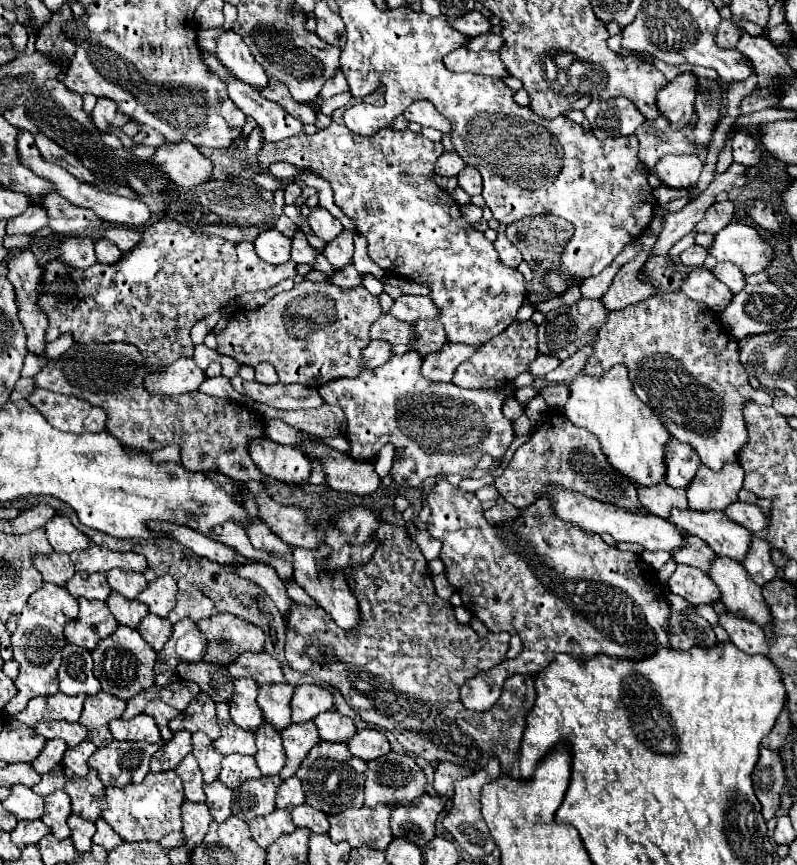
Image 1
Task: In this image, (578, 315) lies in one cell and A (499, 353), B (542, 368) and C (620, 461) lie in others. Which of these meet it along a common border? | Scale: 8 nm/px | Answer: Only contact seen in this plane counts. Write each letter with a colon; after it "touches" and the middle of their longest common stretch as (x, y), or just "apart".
A: touches (537, 340)
B: touches (551, 355)
C: apart

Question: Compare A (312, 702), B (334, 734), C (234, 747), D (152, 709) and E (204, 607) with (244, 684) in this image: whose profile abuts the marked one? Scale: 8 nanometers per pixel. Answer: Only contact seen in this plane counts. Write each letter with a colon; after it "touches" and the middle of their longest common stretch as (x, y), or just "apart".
A: apart
B: apart
C: touches (234, 722)
D: apart
E: apart

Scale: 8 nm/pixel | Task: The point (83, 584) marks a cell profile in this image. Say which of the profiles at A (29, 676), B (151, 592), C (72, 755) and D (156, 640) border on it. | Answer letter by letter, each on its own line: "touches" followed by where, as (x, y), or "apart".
A: touches (70, 593)
B: apart
C: apart
D: apart

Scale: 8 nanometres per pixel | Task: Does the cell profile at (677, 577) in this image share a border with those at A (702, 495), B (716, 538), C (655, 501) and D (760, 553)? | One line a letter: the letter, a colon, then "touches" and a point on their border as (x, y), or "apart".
A: apart
B: apart
C: apart
D: apart

